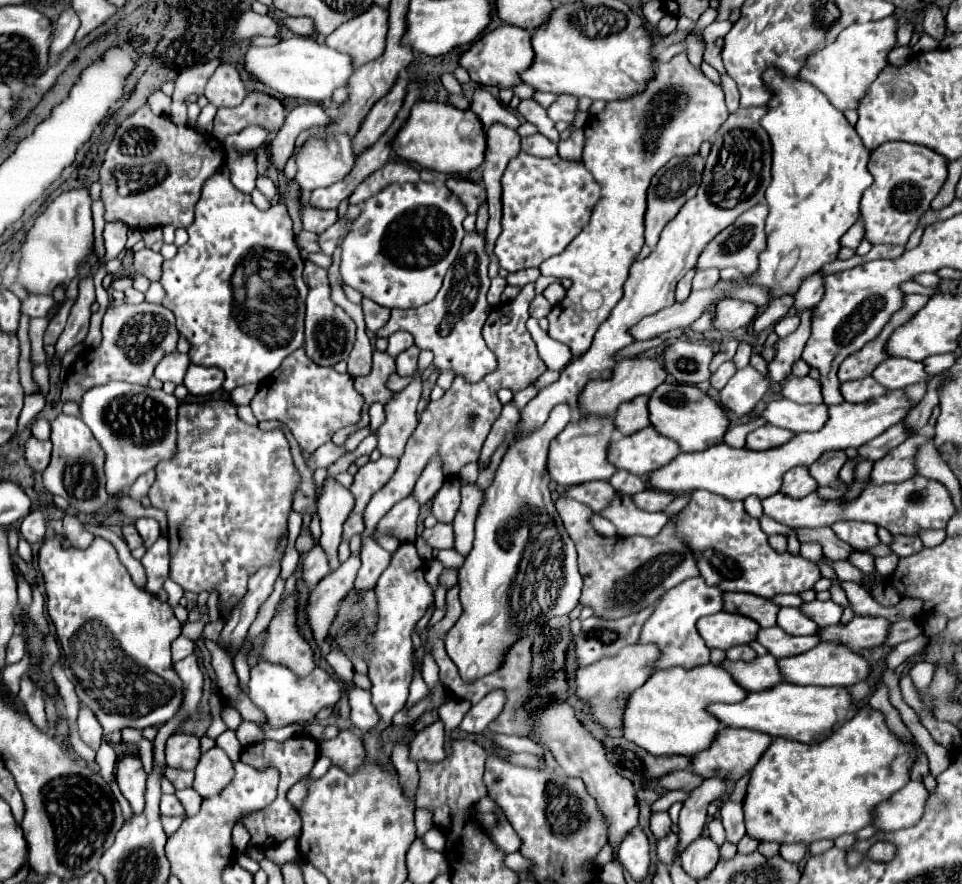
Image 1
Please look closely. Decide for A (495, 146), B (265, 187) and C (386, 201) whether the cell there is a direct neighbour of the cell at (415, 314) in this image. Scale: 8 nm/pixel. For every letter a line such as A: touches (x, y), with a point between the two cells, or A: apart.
A: touches (484, 247)
B: apart
C: touches (441, 284)

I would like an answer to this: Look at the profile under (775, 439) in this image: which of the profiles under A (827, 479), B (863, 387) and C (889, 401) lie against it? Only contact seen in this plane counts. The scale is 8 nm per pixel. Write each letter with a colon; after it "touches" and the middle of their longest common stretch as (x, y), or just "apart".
A: apart
B: apart
C: touches (770, 447)

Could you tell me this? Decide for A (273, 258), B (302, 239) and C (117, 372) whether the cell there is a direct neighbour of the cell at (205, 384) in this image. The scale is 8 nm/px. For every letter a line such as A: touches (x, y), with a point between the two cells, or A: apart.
A: touches (215, 367)
B: apart
C: apart

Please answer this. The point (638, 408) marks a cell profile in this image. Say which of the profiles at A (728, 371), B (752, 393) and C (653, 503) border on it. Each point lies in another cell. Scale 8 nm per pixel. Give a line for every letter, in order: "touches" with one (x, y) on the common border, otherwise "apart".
A: apart
B: apart
C: apart

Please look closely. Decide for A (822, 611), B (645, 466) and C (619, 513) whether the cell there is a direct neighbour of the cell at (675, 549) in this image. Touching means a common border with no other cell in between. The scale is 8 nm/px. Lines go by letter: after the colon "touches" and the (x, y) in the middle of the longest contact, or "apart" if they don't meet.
A: apart
B: apart
C: touches (644, 535)

